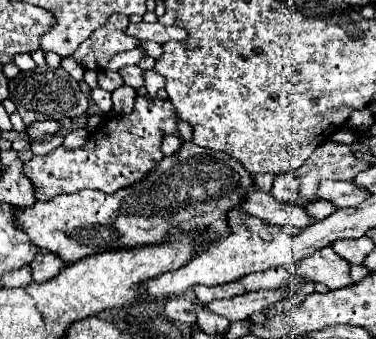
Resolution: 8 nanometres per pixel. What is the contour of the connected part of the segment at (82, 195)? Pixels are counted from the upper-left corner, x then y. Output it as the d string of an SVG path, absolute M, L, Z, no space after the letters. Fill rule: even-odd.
M182 140L182 146L172 156L164 156L142 182L114 194L90 188L62 194L50 202L36 202L26 210L16 208L16 216L38 248L54 252L68 262L100 252L164 244L174 228L192 238L194 250L202 250L222 240L222 236L230 236L228 212L242 208L240 204L250 190L254 190L254 176L238 160L224 152L202 148L192 140Z

